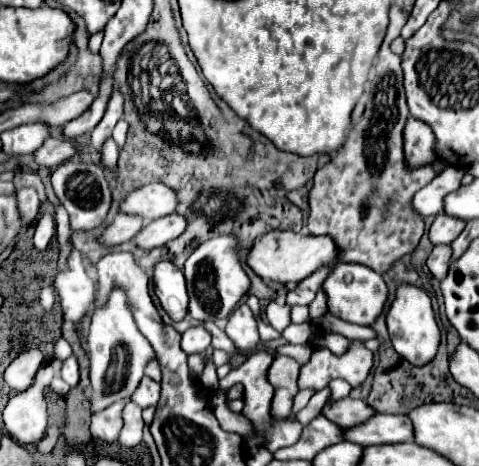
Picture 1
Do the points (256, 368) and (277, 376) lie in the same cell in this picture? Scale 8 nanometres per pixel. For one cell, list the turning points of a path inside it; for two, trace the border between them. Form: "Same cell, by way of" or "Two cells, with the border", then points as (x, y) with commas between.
Two cells, with the border (274, 357), (267, 373), (268, 382), (272, 384), (275, 390), (271, 413), (277, 419), (290, 417)

